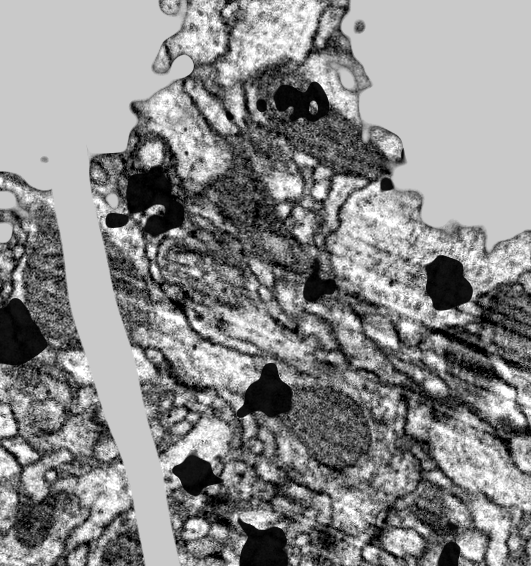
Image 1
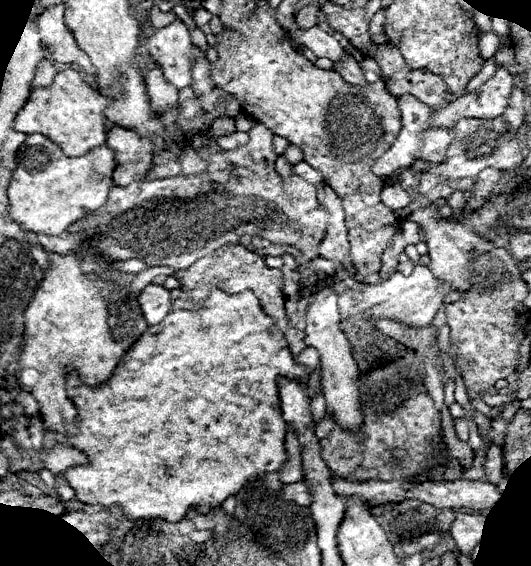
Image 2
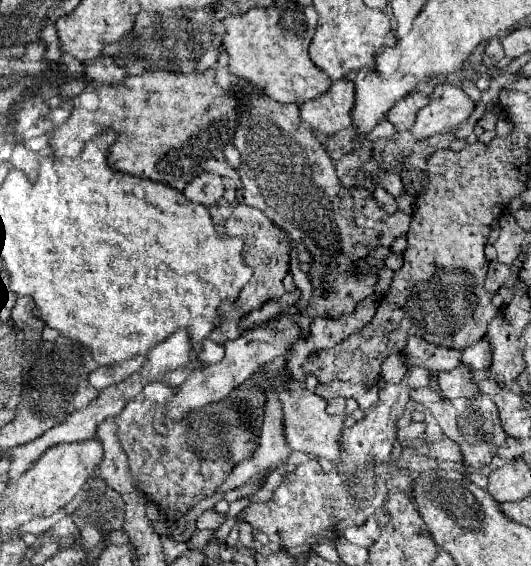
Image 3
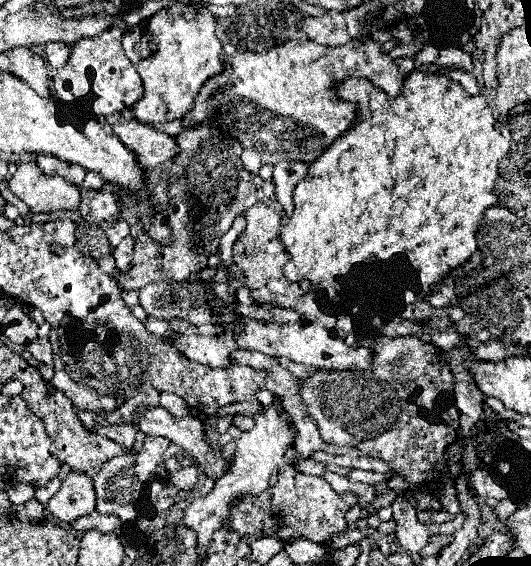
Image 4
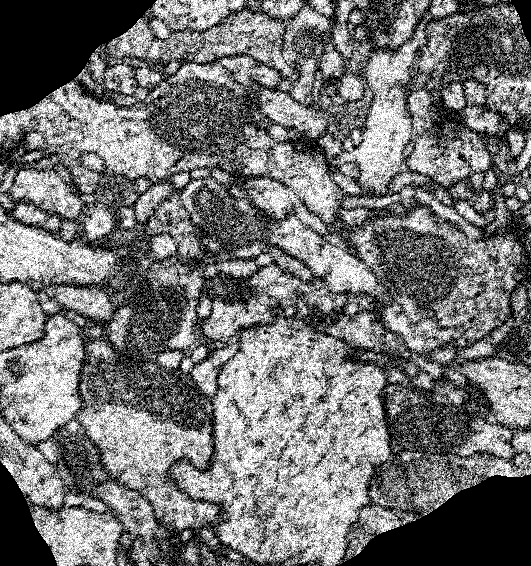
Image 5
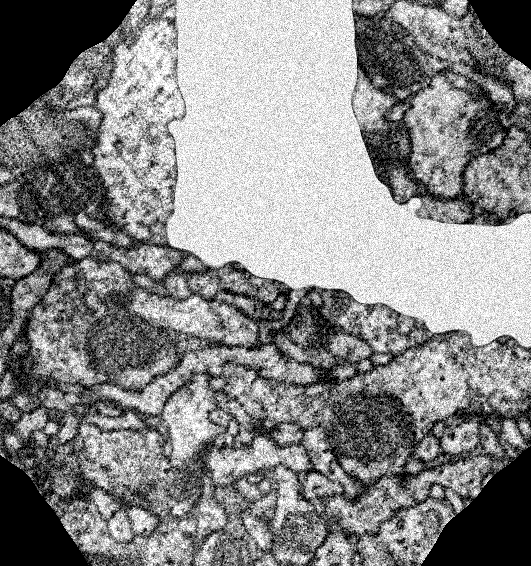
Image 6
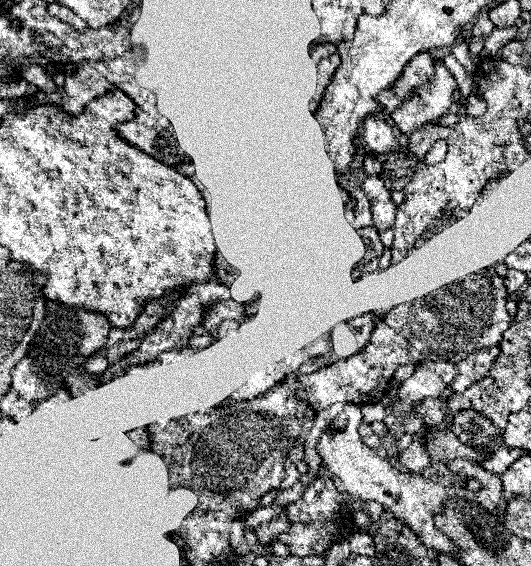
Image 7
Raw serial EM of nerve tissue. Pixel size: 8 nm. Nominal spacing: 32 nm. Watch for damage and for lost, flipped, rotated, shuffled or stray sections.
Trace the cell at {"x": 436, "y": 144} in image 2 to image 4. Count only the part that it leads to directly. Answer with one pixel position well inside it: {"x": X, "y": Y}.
{"x": 125, "y": 436}

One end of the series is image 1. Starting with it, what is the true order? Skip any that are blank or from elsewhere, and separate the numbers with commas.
1, 7, 5, 4, 6, 3, 2

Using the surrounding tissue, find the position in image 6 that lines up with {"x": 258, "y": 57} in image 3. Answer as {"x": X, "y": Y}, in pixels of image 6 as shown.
{"x": 430, "y": 128}

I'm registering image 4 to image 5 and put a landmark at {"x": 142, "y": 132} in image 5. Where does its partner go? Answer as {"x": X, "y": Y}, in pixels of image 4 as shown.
{"x": 70, "y": 304}

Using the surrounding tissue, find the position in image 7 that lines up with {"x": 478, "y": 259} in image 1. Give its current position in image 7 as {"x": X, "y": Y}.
{"x": 55, "y": 235}

